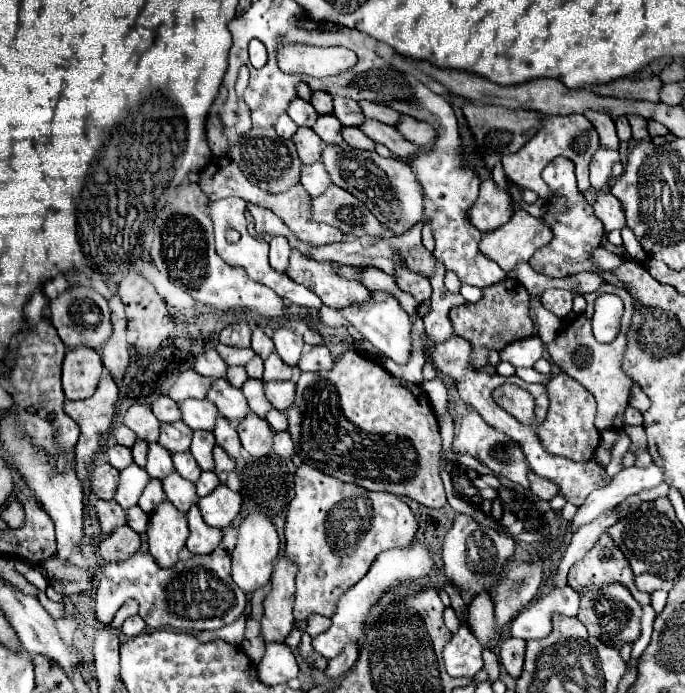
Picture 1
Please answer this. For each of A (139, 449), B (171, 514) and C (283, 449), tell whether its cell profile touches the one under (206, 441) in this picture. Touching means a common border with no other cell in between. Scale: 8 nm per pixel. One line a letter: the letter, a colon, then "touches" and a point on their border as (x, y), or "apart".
A: apart
B: apart
C: apart

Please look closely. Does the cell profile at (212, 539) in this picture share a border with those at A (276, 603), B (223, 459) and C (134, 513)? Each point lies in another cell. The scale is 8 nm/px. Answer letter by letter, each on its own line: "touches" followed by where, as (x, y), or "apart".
A: apart
B: apart
C: apart

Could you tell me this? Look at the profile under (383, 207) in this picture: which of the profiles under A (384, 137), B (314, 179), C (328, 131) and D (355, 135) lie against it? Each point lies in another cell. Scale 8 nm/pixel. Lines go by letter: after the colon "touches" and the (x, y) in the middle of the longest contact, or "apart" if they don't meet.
A: touches (399, 157)
B: touches (326, 170)
C: touches (333, 143)
D: touches (357, 147)

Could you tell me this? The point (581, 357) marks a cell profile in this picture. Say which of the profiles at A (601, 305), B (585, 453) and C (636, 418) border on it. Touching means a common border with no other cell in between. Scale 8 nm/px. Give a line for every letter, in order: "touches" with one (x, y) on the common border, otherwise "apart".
A: touches (593, 307)
B: touches (590, 393)
C: touches (623, 413)

